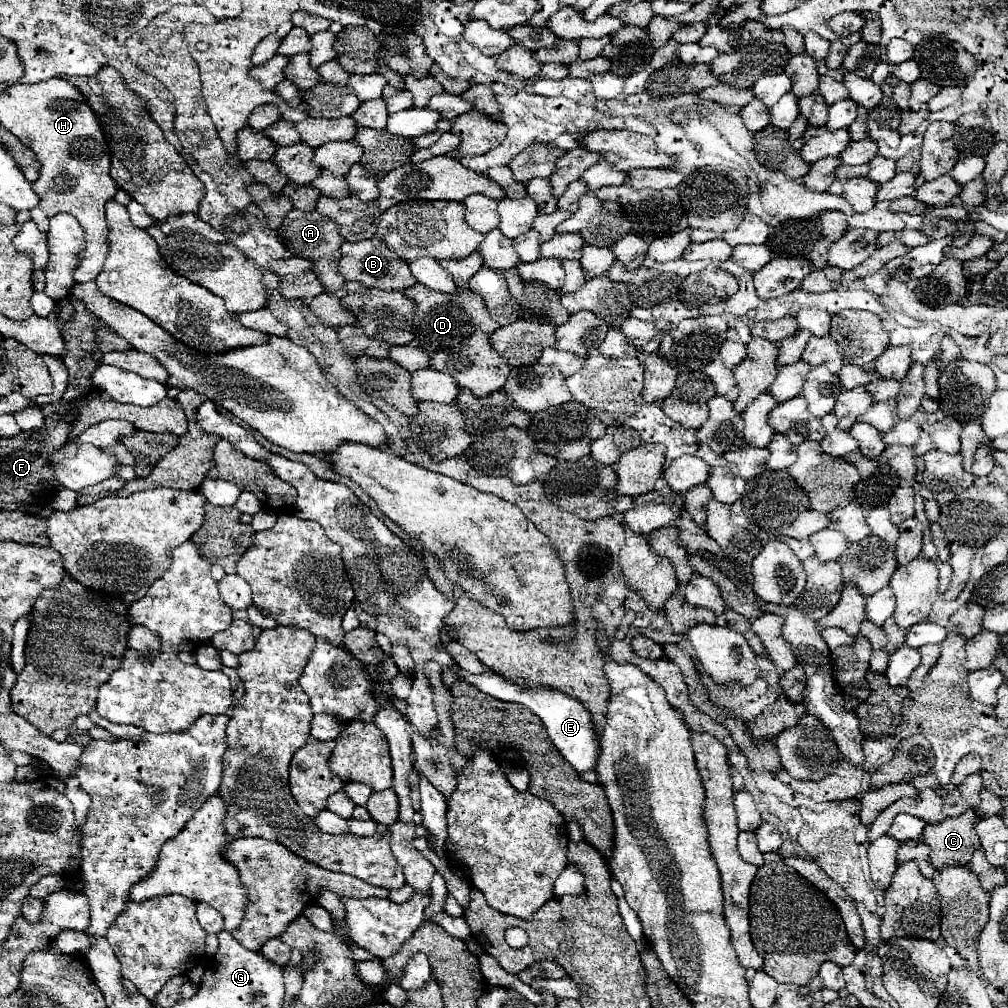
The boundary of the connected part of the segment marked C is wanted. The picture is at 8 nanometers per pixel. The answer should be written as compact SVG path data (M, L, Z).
M970 809L960 817L946 817L936 825L926 825L924 841L932 847L930 863L936 869L946 865L968 865L976 849L980 849L980 837L974 831L976 811Z

